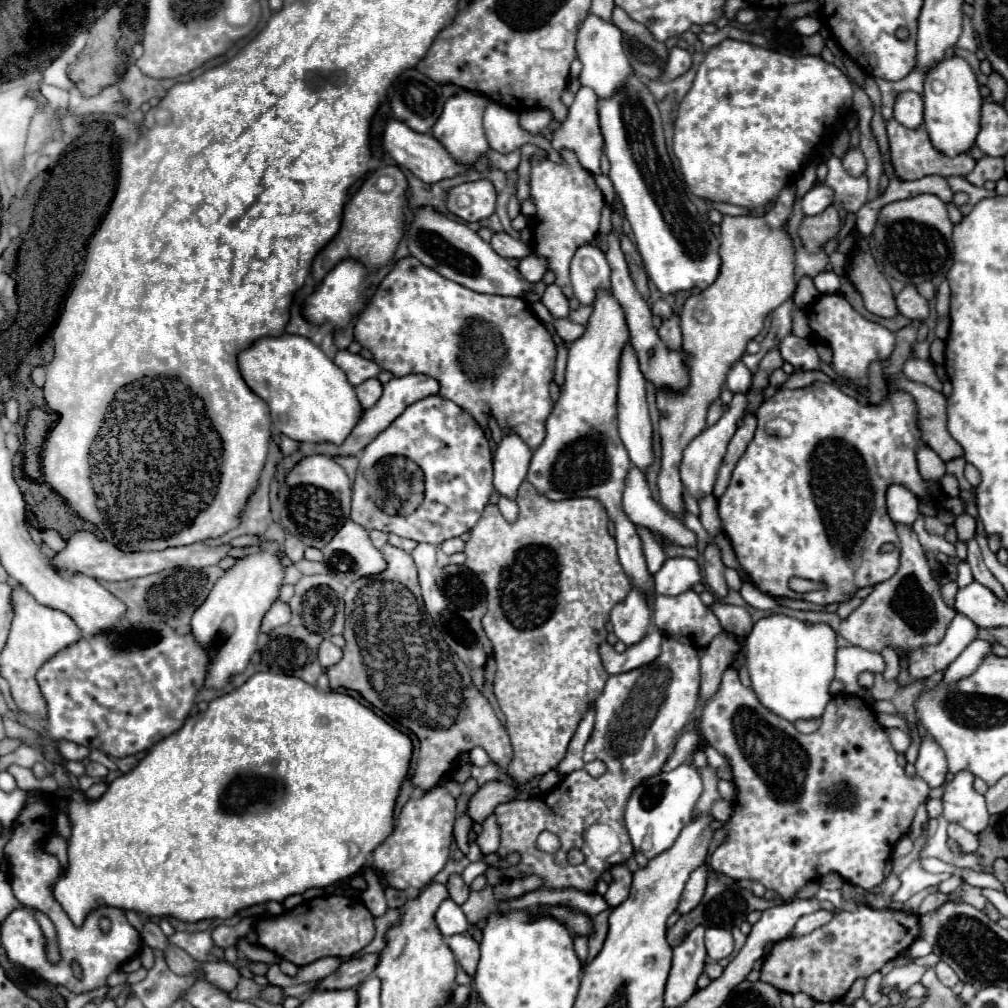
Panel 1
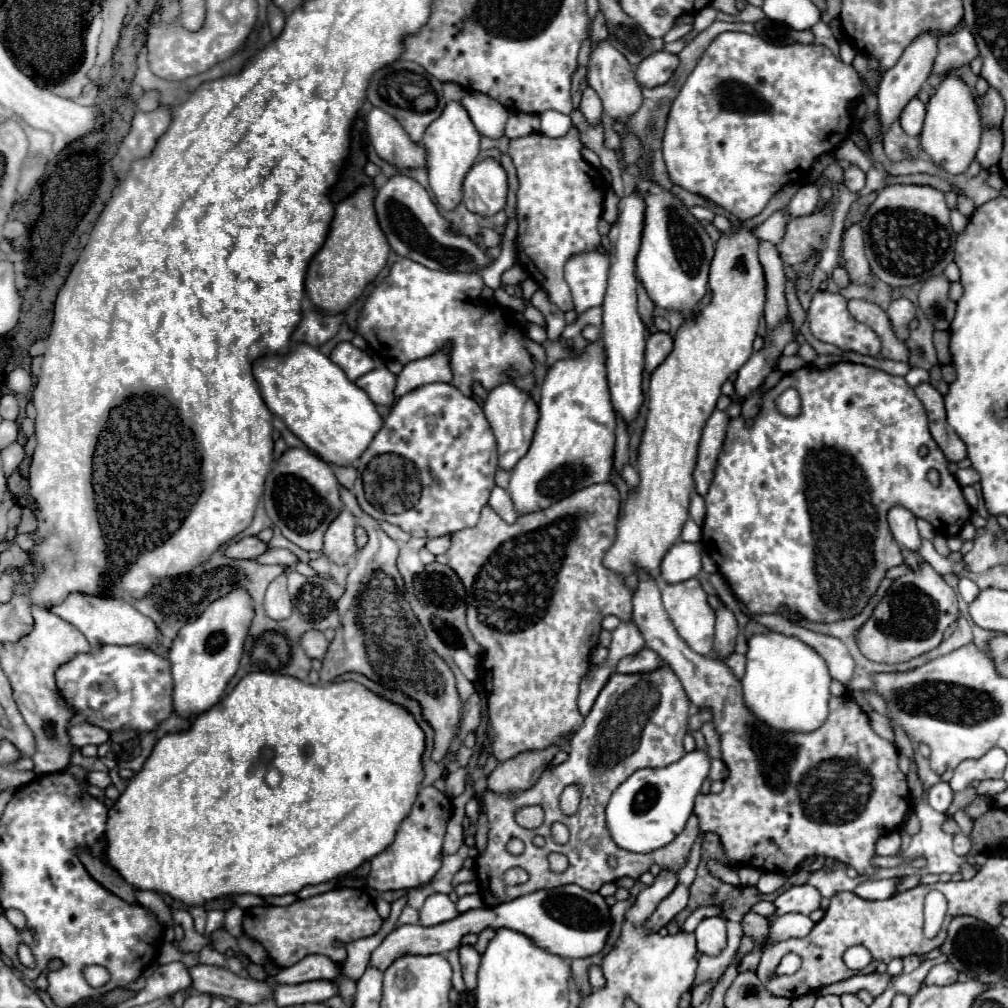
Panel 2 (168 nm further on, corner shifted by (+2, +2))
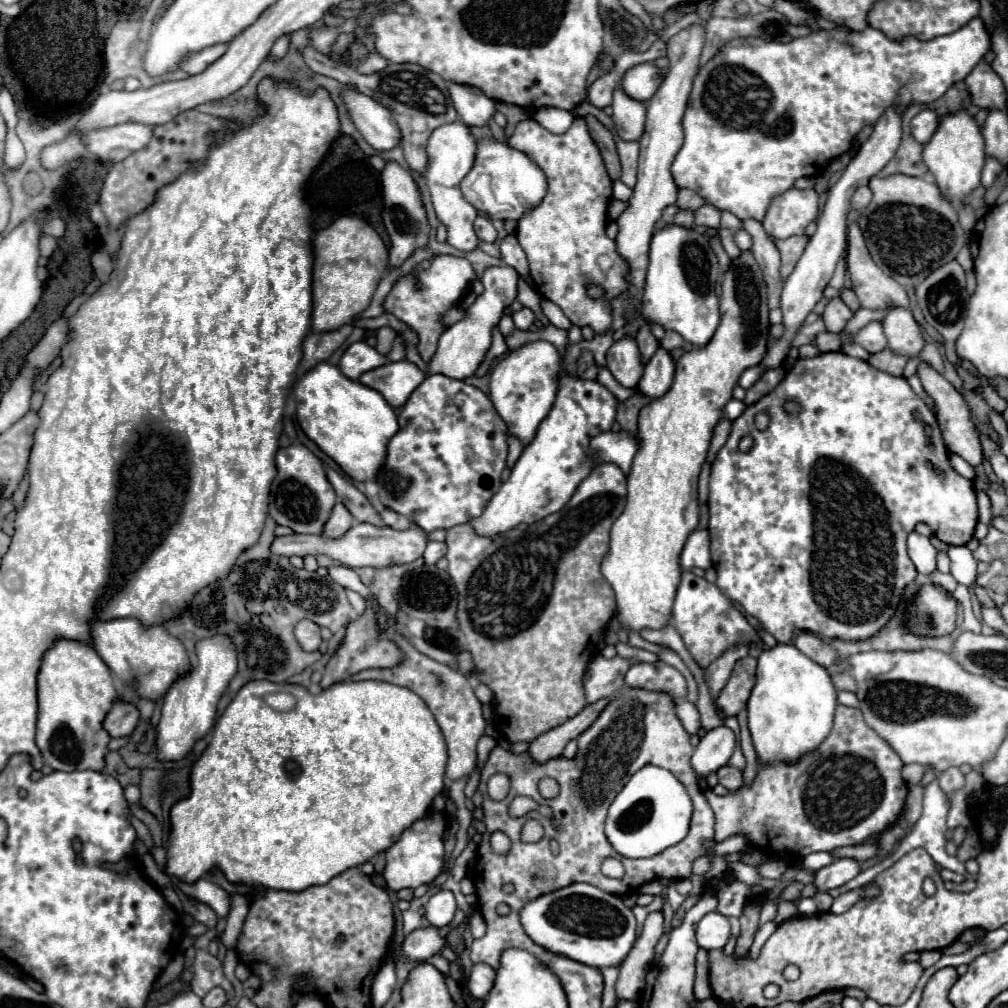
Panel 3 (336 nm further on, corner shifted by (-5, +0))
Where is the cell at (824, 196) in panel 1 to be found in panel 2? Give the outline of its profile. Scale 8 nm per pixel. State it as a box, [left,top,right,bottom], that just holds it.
[785,184,819,220]

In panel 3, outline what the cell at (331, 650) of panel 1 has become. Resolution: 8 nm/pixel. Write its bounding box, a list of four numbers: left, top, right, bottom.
[294,620,324,652]

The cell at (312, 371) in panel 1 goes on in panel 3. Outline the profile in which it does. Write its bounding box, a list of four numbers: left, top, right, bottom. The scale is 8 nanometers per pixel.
[294,362,398,480]

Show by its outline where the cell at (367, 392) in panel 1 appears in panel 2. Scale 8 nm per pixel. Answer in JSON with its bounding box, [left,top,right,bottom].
[355,366,397,408]

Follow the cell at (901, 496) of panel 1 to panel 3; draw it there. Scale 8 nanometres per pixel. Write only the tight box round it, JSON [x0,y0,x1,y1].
[908,532,936,574]

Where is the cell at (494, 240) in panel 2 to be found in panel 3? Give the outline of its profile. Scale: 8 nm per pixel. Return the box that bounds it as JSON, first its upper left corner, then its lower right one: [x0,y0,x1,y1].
[474,216,498,242]

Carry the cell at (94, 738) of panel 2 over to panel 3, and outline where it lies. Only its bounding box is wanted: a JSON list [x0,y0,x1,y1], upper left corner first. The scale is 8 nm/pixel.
[102,702,138,738]

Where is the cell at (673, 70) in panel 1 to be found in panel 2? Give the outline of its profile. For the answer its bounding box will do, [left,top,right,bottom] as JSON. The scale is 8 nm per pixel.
[635,52,677,88]

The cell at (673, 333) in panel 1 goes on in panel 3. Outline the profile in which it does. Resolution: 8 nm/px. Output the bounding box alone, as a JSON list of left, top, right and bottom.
[638,348,674,398]

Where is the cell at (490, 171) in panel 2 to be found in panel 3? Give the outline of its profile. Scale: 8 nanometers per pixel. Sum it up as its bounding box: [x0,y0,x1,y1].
[462,140,548,220]

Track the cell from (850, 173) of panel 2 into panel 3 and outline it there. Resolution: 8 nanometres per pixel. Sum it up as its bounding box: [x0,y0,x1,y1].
[852,186,872,210]

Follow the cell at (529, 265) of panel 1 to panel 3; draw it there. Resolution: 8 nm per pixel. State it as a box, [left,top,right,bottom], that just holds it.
[428,266,518,380]

